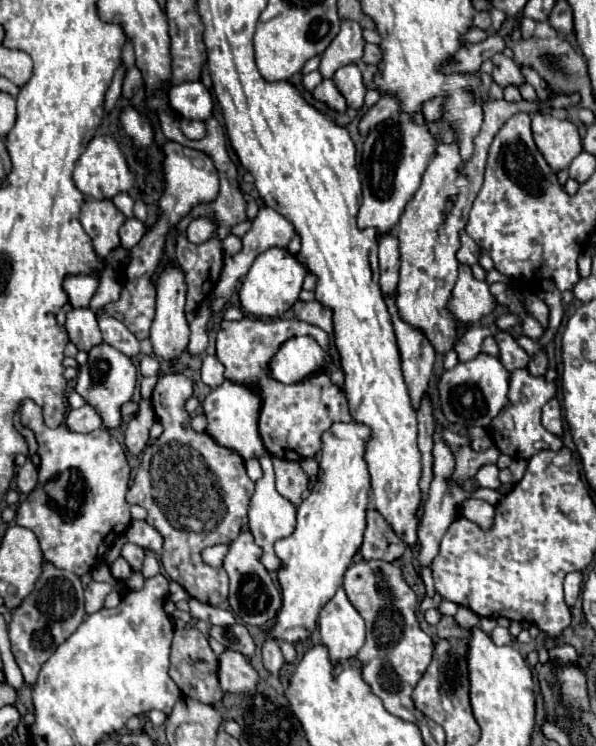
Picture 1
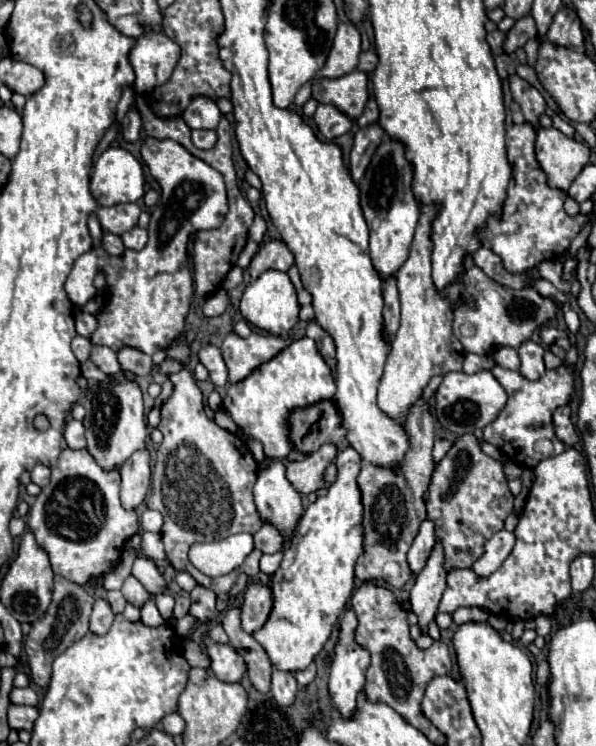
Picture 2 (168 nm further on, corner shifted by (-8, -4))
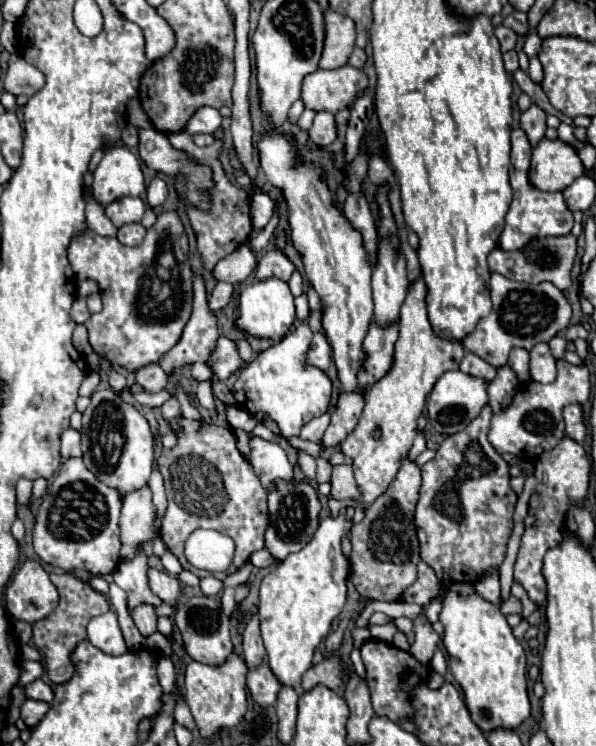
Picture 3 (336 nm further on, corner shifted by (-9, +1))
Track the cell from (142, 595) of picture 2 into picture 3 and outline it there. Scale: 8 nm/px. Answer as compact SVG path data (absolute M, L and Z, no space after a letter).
M139 604L131 610L131 616L135 620L135 626L139 628L139 632L143 636L155 632L157 628L157 614L155 614L155 608L151 604Z

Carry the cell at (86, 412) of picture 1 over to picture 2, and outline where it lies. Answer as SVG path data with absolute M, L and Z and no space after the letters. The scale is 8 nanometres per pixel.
M72 419L64 431L64 439L66 445L70 449L84 449L86 447L86 439L84 439L84 425L76 419Z

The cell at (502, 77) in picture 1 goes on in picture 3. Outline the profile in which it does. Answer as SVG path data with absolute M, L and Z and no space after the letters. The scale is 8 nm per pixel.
M531 104L523 114L521 114L521 128L527 132L529 136L529 142L535 146L543 136L545 136L545 124L547 120L547 114L537 106L537 104Z

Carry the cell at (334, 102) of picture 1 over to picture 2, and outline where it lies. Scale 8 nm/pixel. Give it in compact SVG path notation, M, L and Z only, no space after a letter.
M318 105L314 121L316 121L318 131L328 141L332 141L334 137L344 135L352 127L352 121L344 113L340 113L336 107L332 107L332 105Z

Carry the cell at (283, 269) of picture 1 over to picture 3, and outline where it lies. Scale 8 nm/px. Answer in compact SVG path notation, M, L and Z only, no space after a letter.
M267 278L253 282L243 288L239 296L239 328L243 328L247 334L257 338L269 338L269 340L281 340L289 328L295 324L295 304L293 294L287 286L287 282L279 278Z

